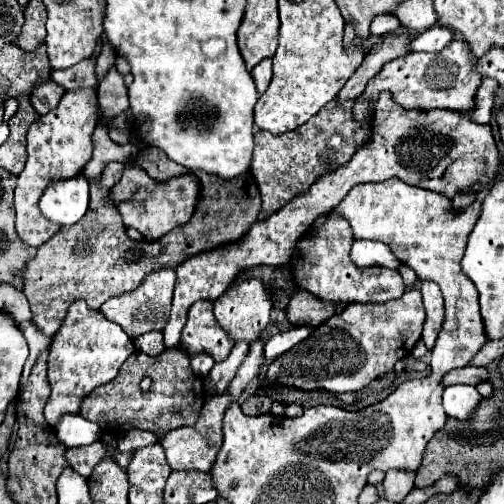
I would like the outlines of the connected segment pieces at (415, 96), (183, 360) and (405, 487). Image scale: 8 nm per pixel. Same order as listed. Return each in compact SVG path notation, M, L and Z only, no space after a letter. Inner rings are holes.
M451 41L451 45L447 45L439 53L409 53L407 57L389 61L385 69L381 69L379 77L375 77L371 85L367 85L365 93L357 97L353 115L357 121L367 123L367 119L373 115L373 107L367 109L367 101L375 103L379 93L383 91L393 93L393 99L405 107L419 107L423 111L439 107L469 113L471 109L475 109L475 93L481 81L483 75L477 71L477 57L473 55L469 43Z
M165 349L157 357L147 357L145 353L133 353L121 365L117 377L93 393L89 393L81 403L81 413L85 419L101 425L103 433L123 435L129 429L153 431L155 435L165 435L167 431L183 425L193 425L199 419L199 411L205 403L205 389L199 375L191 371L189 357L179 349ZM149 375L153 379L149 391L141 391L139 381Z
M391 469L385 475L385 481L383 481L385 499L395 501L395 503L401 503L407 497L407 493L413 489L413 481L415 481L415 473Z

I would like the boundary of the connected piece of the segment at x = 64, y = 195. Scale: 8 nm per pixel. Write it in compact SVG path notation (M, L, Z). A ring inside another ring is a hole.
M79 175L71 181L55 181L51 183L41 201L39 209L51 221L61 225L77 223L89 207L89 181Z

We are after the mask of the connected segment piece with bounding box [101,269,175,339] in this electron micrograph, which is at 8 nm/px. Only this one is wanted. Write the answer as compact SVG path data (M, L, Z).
M163 269L163 271L153 271L143 277L137 289L127 291L123 295L117 295L103 303L101 313L111 319L113 323L121 325L121 329L131 337L139 337L147 331L163 331L163 325L167 325L167 317L171 311L171 297L173 297L173 285L175 285L175 271Z

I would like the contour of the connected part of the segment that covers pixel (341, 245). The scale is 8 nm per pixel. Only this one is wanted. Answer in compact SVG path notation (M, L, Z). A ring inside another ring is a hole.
M335 211L325 215L323 225L303 235L289 261L293 281L299 289L305 289L319 297L323 303L385 303L399 299L405 293L405 283L397 271L387 271L385 267L363 267L357 271L357 265L351 261L353 229L347 219Z

